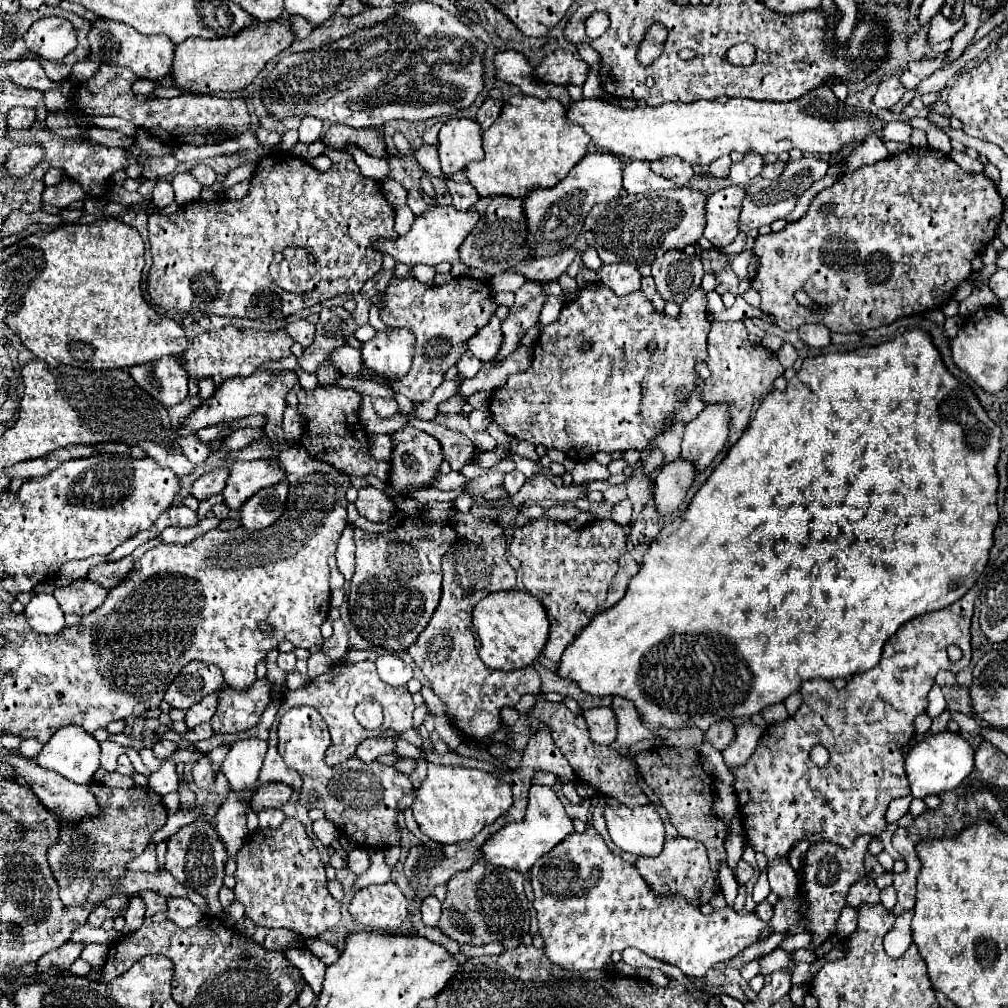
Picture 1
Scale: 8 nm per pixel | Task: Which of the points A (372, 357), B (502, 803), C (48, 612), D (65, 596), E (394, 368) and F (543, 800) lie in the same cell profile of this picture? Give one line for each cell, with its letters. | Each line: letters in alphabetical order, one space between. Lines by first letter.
A E
B
C
D
F

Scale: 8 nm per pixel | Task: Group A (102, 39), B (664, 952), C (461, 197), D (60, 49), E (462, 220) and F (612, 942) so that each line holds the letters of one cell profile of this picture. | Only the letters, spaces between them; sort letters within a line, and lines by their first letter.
A
B F
C
D
E

